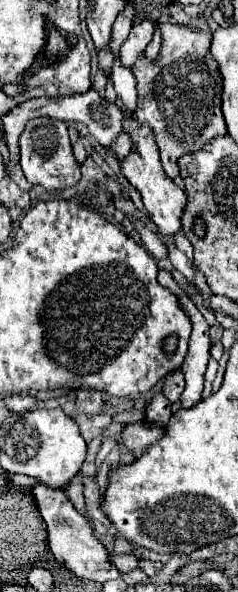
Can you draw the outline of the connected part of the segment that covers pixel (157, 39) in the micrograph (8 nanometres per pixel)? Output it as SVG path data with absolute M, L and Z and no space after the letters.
M154 22L154 38L152 38L152 42L146 46L144 54L146 54L148 58L156 60L156 56L158 56L158 52L160 52L160 44L162 44L162 34L160 34L160 28L158 28L158 24Z

